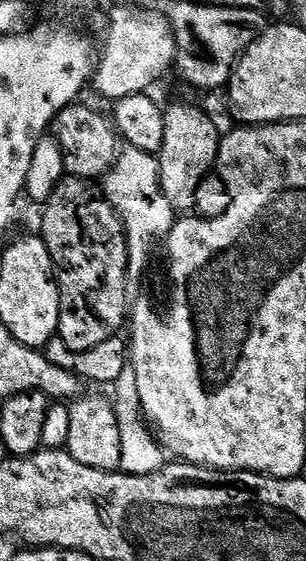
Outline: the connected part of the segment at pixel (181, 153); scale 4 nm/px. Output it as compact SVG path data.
M174 103L165 108L164 145L158 152L159 183L164 197L174 206L175 212L186 213L194 206L196 189L200 181L215 170L218 162L220 130L198 107L190 103Z

